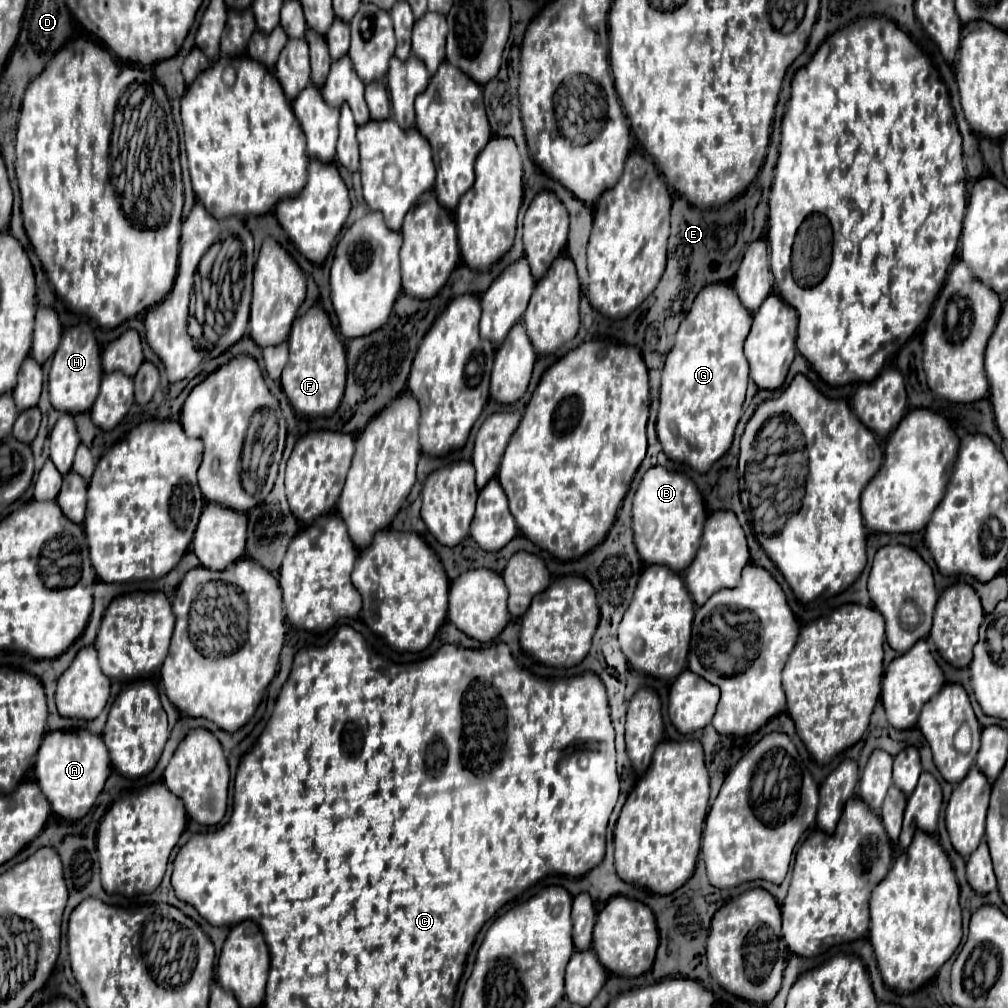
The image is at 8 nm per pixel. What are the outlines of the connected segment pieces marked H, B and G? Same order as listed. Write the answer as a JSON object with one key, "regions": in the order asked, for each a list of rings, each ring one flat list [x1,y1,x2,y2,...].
{"regions":[[[80,322,76,326,70,326,62,332,58,350,52,358,52,368,48,374,48,392,50,402,56,410,78,414,90,410,94,404,94,398,98,396,98,386,102,378,102,366,100,366,100,348,96,344,96,338,92,334,92,328,88,322]],[[652,466,644,474,634,496,632,530,638,554,646,564,658,562,662,566,670,566,674,572,682,572,692,562,700,546,704,520,706,508,702,494,686,474,670,472,664,466]],[[728,282,704,286,692,302,690,312,682,320,674,346,666,356,660,386,660,412,656,420,658,440,668,458,684,462,698,472,706,472,732,444,736,424,742,416,742,404,748,382,748,362,742,352,746,330,750,330,750,310,744,308,738,294]]]}

